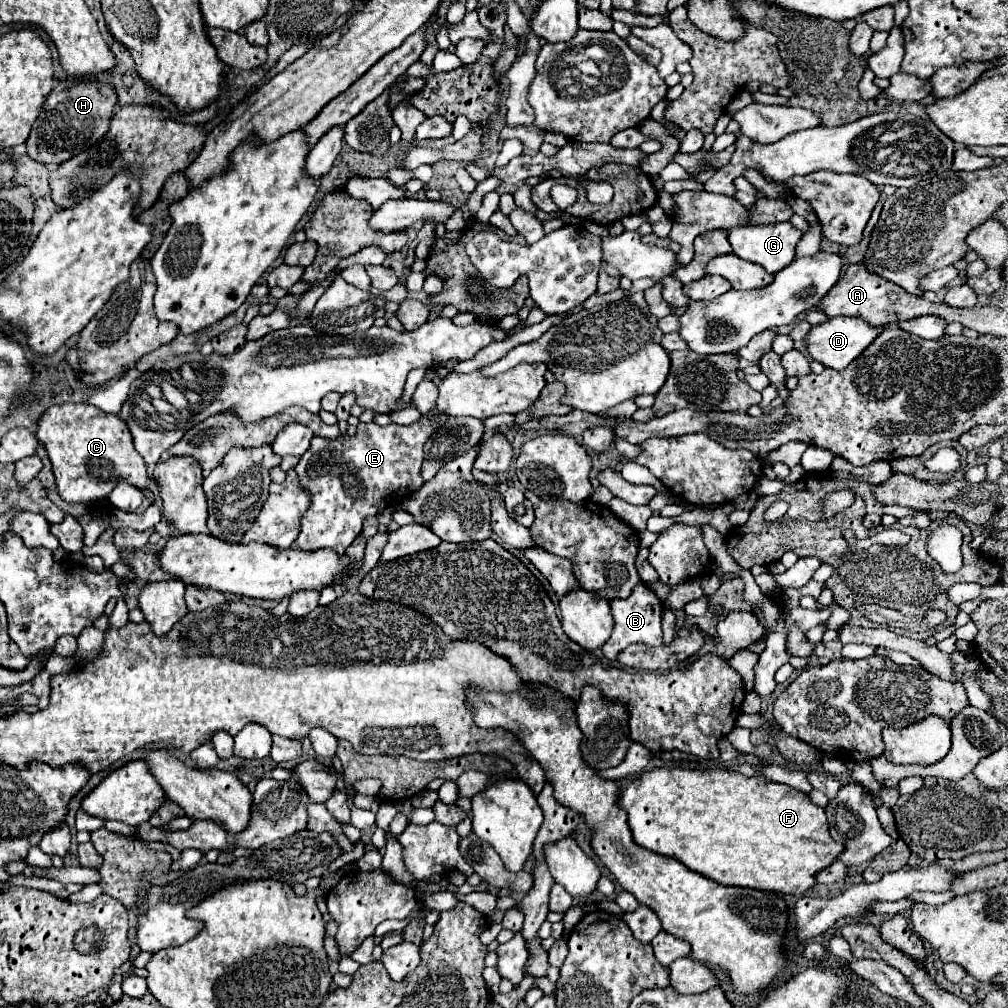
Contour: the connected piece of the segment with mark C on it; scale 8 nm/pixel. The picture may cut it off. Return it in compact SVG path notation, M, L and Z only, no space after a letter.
M84 403L52 405L38 419L38 431L34 435L48 451L56 489L68 503L94 503L106 499L120 481L128 481L140 489L156 487L156 481L148 479L146 465L132 447L132 435L128 435L118 415L104 413Z

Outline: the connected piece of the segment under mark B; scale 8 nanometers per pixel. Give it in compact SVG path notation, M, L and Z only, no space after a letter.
M638 583L630 597L626 599L612 599L610 601L612 607L612 615L614 615L614 631L610 635L610 639L602 645L602 653L606 659L614 661L618 659L618 655L632 643L644 643L650 647L656 647L662 643L662 601L660 597L646 585L646 583Z

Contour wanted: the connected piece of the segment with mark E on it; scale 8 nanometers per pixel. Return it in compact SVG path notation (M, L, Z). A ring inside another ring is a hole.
M418 419L412 425L386 425L380 427L374 421L372 423L360 423L358 431L354 437L342 435L338 439L322 439L314 437L308 451L302 455L300 463L296 465L296 473L300 475L302 487L310 489L312 493L312 505L302 517L302 531L294 543L298 549L324 549L330 547L336 553L344 555L344 551L352 545L352 541L360 535L362 531L362 521L368 515L376 515L380 509L392 505L400 505L402 499L414 491L418 491L424 483L420 475L420 465L422 465L422 447L426 439L436 431L436 421L432 419ZM350 489L356 489L358 497L350 495Z

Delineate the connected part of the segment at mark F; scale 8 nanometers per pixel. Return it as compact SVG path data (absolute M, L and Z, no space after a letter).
M658 767L652 771L646 771L642 779L632 781L620 797L620 807L626 809L628 813L628 823L630 829L634 833L634 841L644 847L650 849L654 853L672 857L676 861L680 861L682 865L686 865L690 871L704 875L706 879L712 879L720 885L730 885L730 887L748 887L748 889L760 889L760 891L774 891L778 895L804 895L808 889L812 889L816 885L816 873L824 871L828 865L832 865L832 861L842 853L842 843L834 841L828 835L828 821L824 815L824 809L814 805L810 801L810 797L806 793L800 793L788 785L780 785L780 783L770 783L764 775L756 775L756 777L744 777L740 773L734 771L726 771L726 769L708 769L708 771L698 771L698 769L682 769L682 767Z

